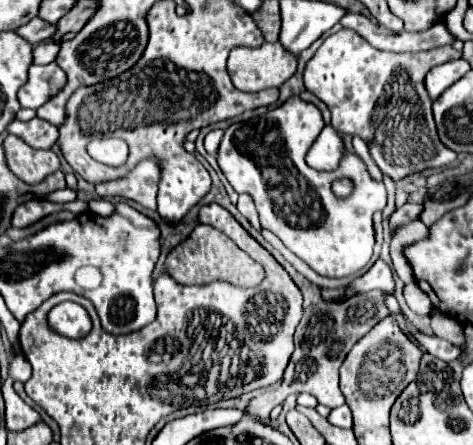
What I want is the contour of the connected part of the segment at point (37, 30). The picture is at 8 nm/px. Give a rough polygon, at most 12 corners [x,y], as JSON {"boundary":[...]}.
{"boundary":[[36,16],[18,28],[22,38],[30,44],[50,40],[56,24]]}

